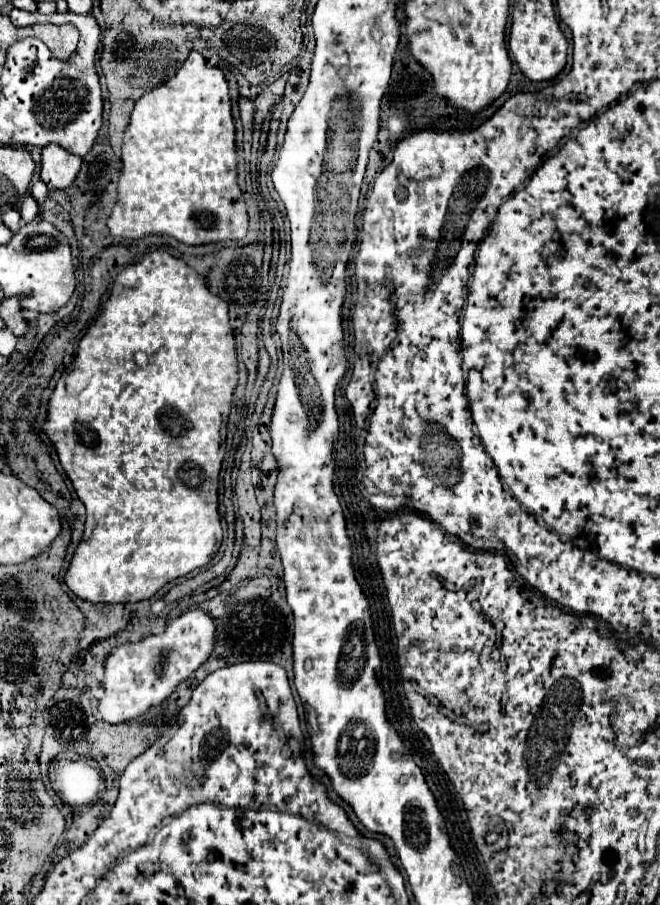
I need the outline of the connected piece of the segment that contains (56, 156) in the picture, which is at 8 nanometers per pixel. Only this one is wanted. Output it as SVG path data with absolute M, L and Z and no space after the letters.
M50 144L42 148L42 172L40 180L48 184L48 188L68 188L78 170L80 170L82 158L70 154L68 150L62 150L62 146Z

